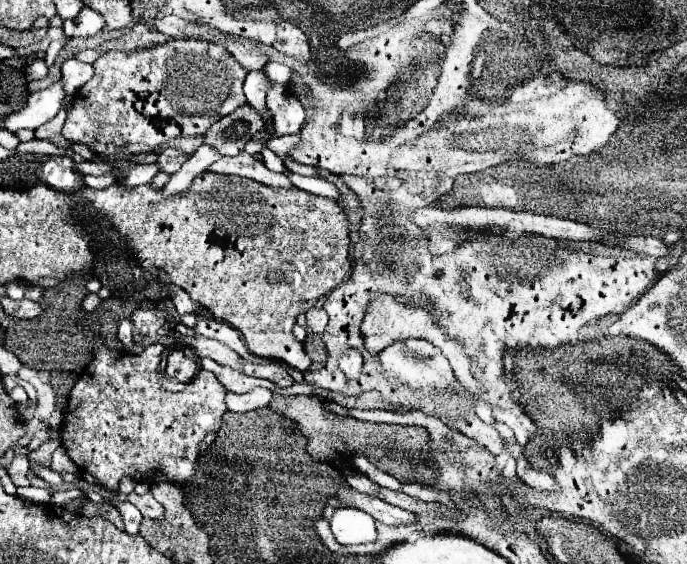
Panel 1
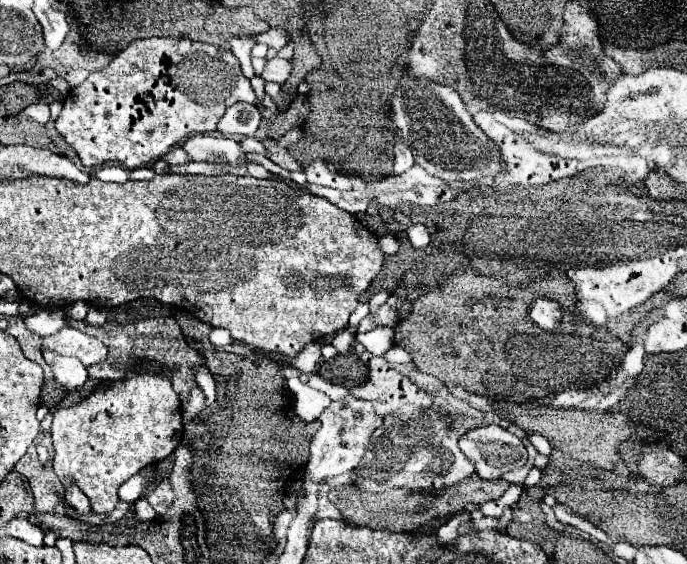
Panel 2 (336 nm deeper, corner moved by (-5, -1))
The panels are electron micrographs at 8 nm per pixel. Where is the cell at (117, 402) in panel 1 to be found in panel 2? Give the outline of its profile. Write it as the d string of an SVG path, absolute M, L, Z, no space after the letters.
M135 373L129 379L121 381L103 381L87 399L81 403L55 411L53 427L53 445L55 445L55 473L61 479L63 487L77 483L79 489L89 497L91 509L95 513L111 513L119 501L117 489L139 469L149 463L157 463L171 455L183 437L183 419L181 419L181 401L173 389L169 377L161 373Z

